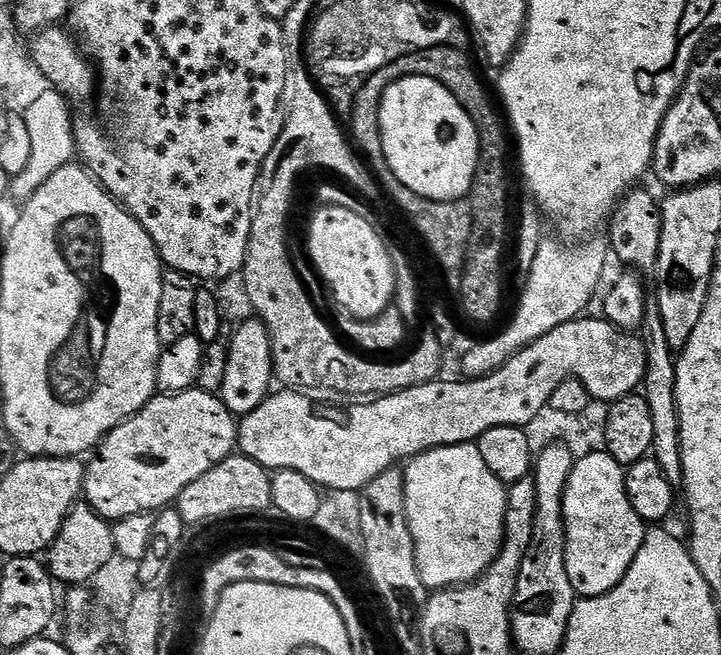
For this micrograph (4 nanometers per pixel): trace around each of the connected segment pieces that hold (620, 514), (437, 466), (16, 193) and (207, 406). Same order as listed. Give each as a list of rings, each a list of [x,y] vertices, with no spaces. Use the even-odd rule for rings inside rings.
[[[606,450],[577,459],[570,471],[564,494],[564,545],[566,574],[570,574],[570,586],[574,586],[577,597],[604,596],[614,590],[614,586],[622,582],[626,570],[630,570],[644,541],[646,523],[638,514],[634,514],[634,506],[630,506],[625,475],[625,465],[617,462]]]
[[[475,443],[471,444],[451,444],[441,448],[431,448],[428,452],[423,452],[420,456],[414,456],[407,461],[403,469],[404,490],[405,490],[405,510],[410,534],[413,535],[414,550],[416,551],[416,564],[418,574],[428,590],[443,590],[445,588],[455,588],[471,584],[472,581],[483,576],[484,571],[491,566],[500,553],[500,547],[504,541],[504,519],[506,518],[506,498],[508,497],[508,488],[494,473],[486,462],[482,462],[482,454]]]
[[[53,88],[25,107],[22,115],[30,135],[30,162],[22,174],[11,179],[9,195],[13,199],[27,202],[49,178],[73,161],[76,154],[75,129],[68,107],[67,99]]]
[[[197,386],[185,392],[157,394],[138,414],[104,437],[84,469],[82,496],[109,522],[143,512],[156,514],[175,505],[190,482],[198,482],[206,470],[214,470],[237,448],[237,417],[217,393],[203,392]]]

